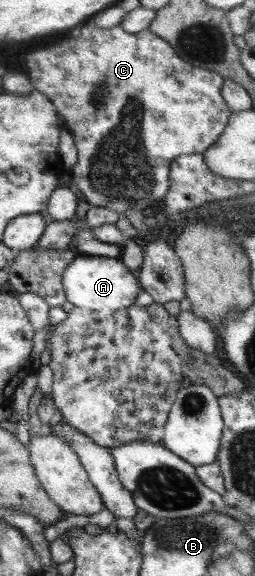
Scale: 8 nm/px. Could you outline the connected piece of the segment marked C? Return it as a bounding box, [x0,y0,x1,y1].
[26,21,231,215]

